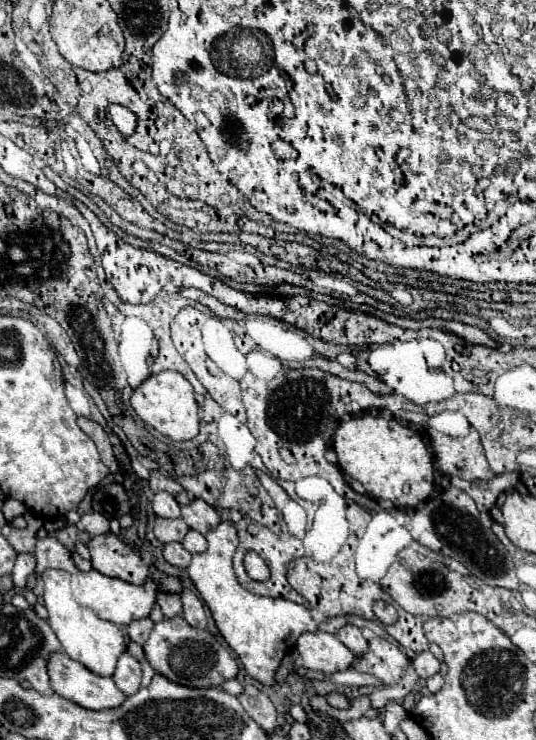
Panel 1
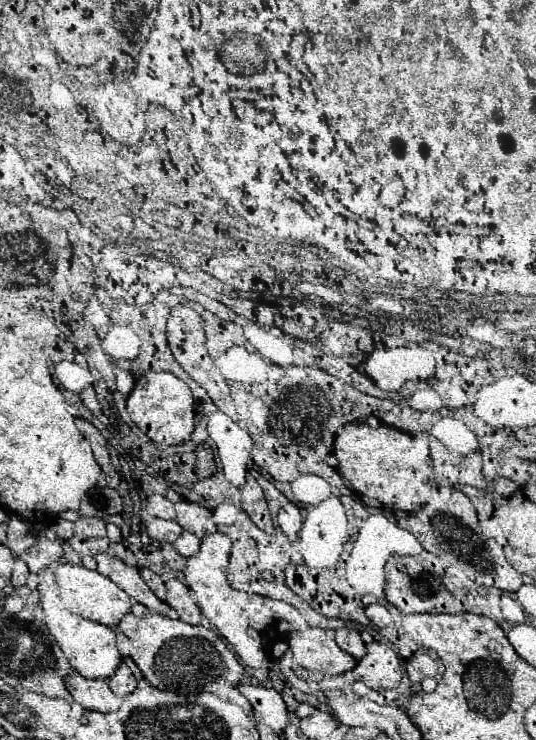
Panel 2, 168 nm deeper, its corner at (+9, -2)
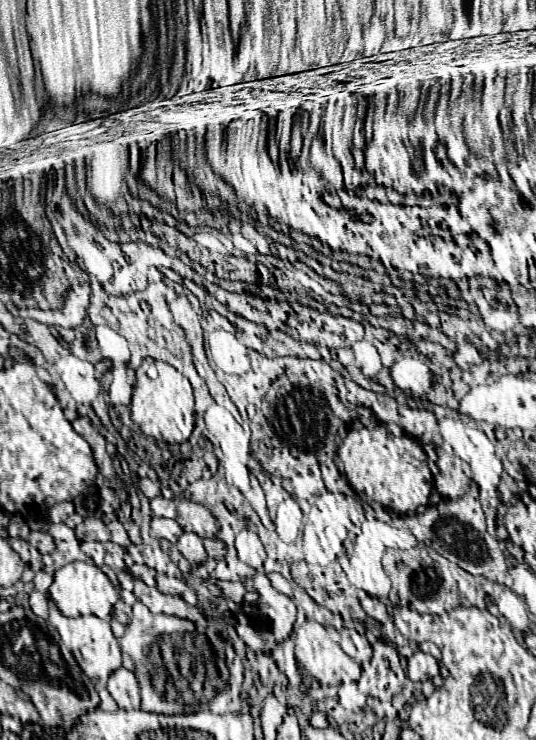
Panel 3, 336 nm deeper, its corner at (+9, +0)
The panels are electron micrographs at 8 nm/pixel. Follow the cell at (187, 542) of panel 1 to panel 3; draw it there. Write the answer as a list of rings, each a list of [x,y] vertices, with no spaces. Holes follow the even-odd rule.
[[[185,532],[179,538],[177,548],[191,564],[203,564],[207,560],[207,552],[205,552],[205,546],[203,546],[203,540],[193,532],[189,532],[189,534]]]

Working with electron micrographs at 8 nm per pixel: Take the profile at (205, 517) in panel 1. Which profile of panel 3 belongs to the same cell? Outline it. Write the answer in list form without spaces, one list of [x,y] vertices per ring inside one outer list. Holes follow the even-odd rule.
[[[177,498],[177,518],[175,520],[185,532],[193,532],[201,538],[215,538],[219,532],[217,520],[213,518],[213,514],[205,506],[191,502],[187,498]]]

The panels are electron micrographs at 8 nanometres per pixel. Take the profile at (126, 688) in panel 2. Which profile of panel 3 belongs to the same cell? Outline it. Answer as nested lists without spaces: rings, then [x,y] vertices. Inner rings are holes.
[[[119,668],[115,670],[111,676],[109,676],[109,682],[107,682],[107,690],[109,694],[115,698],[115,702],[119,704],[119,708],[125,708],[125,710],[133,710],[133,690],[137,690],[137,682],[135,682],[135,676],[133,672],[125,670],[125,668]]]

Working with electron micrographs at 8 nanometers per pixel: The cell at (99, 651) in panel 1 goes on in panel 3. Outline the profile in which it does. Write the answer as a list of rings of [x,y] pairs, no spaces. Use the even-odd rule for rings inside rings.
[[[49,602],[49,624],[53,624],[63,640],[63,644],[73,652],[77,664],[81,670],[91,678],[91,680],[101,680],[107,682],[109,674],[121,668],[121,648],[117,638],[111,632],[111,626],[107,620],[101,620],[93,614],[89,616],[79,616],[79,618],[65,618],[53,602]]]

